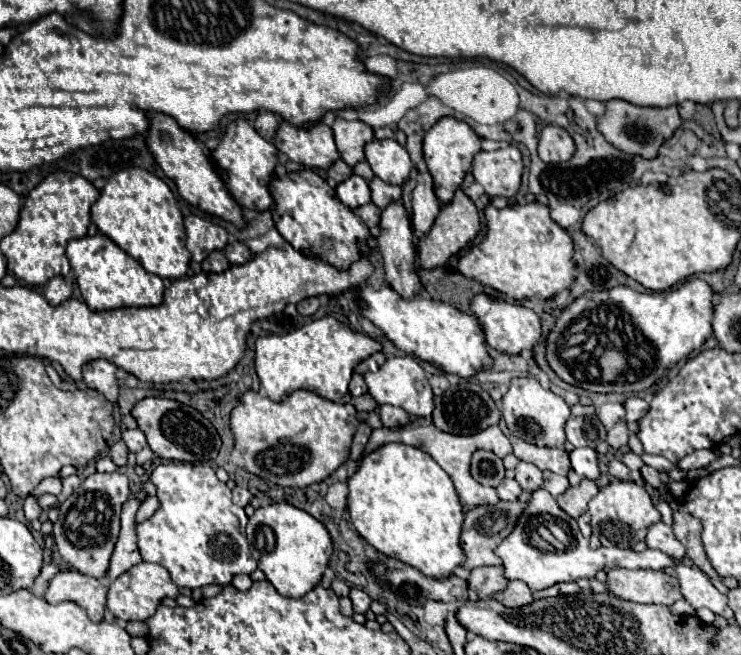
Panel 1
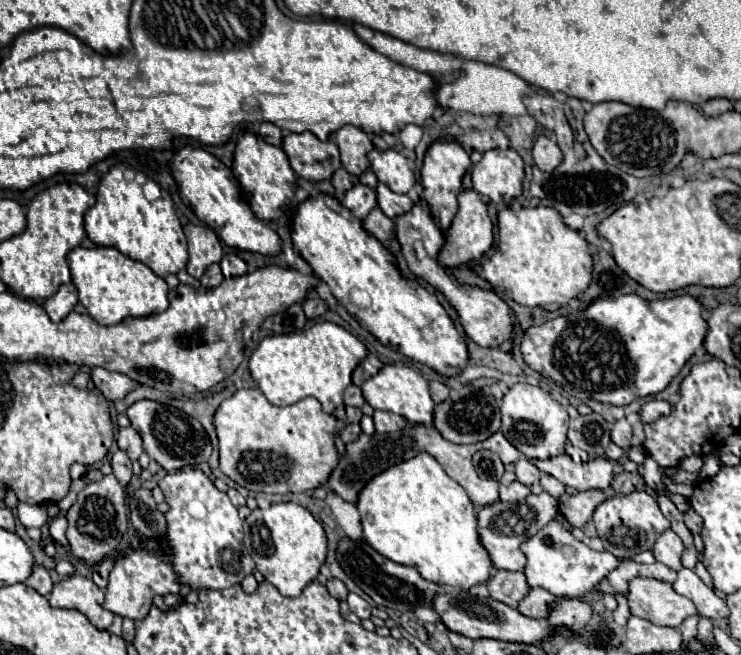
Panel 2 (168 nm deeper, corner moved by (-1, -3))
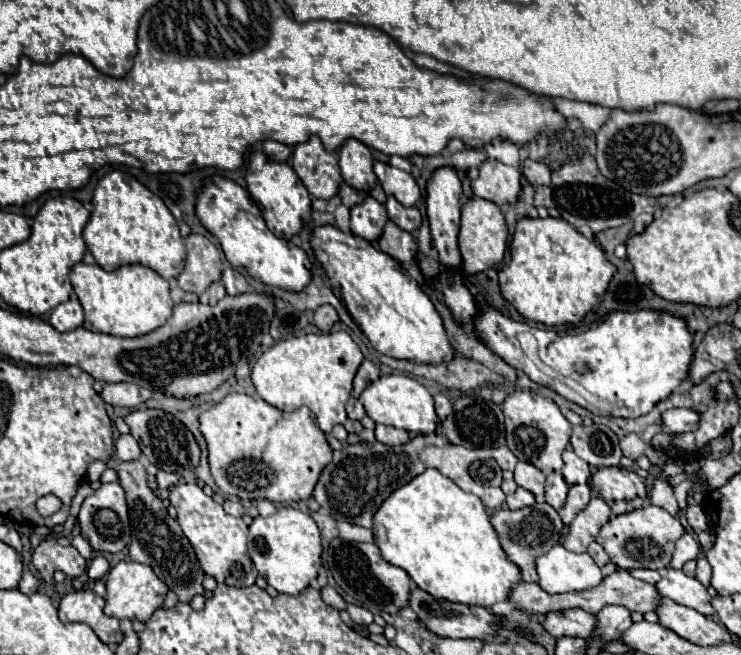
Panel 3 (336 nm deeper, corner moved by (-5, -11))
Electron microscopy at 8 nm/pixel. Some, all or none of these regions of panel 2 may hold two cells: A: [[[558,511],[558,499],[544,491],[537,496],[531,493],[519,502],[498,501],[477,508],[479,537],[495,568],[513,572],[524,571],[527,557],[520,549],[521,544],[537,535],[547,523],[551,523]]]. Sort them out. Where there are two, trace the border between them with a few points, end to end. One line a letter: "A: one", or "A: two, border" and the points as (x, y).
A: one

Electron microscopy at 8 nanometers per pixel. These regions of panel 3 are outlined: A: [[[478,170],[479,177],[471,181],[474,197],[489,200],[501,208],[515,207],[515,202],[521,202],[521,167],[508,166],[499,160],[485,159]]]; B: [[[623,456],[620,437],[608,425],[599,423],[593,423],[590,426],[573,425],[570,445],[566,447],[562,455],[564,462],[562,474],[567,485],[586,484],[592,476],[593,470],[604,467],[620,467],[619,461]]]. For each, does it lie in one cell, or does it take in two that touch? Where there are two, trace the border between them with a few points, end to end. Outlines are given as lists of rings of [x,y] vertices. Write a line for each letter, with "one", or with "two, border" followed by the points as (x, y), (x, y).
A: one
B: two, border (569, 445), (581, 458), (592, 470)

